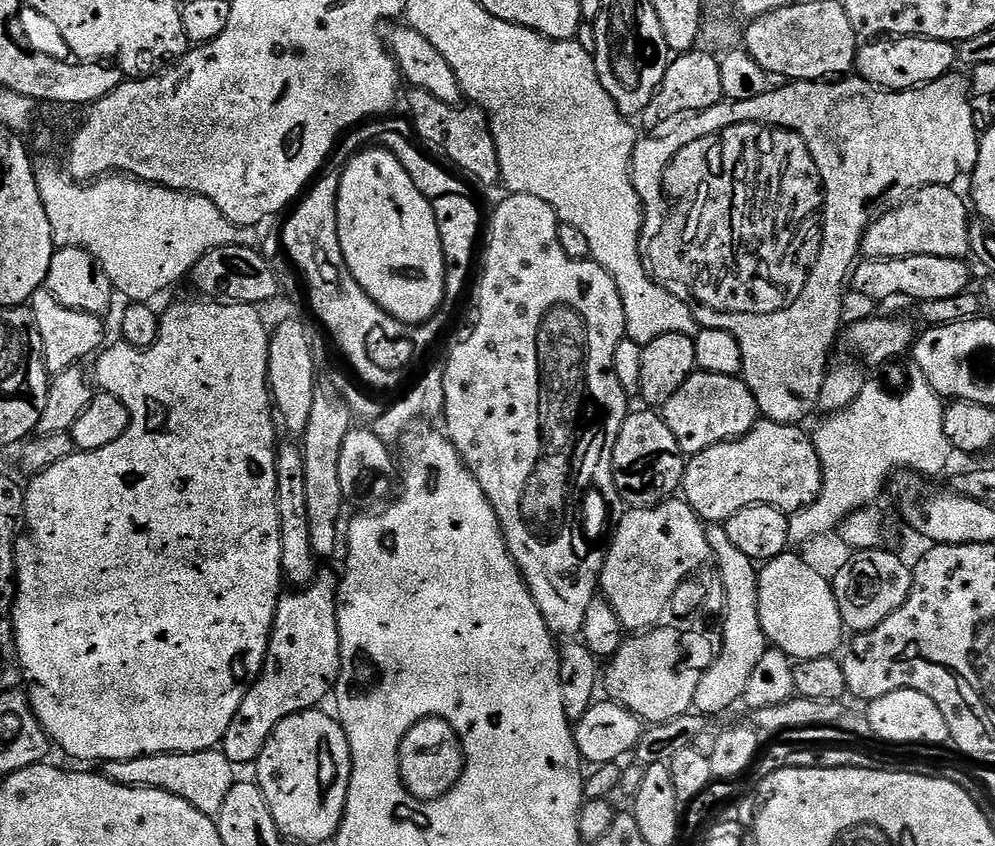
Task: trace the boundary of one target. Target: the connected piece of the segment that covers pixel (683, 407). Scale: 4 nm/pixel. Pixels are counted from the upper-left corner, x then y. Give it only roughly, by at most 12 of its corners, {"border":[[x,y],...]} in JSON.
{"border":[[699,370],[662,405],[680,451],[761,419],[743,378]]}

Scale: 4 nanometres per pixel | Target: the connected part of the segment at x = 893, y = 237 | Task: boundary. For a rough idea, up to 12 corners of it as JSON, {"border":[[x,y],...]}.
{"border":[[955,187],[917,188],[864,231],[869,260],[972,251]]}

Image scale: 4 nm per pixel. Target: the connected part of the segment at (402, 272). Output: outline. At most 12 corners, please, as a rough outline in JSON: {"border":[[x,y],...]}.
{"border":[[383,146],[338,176],[354,282],[403,324],[441,311],[432,201]]}

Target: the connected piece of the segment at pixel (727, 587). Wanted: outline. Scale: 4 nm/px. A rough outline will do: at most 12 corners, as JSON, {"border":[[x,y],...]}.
{"border":[[705,523],[720,571],[724,633],[692,706],[720,716],[743,701],[770,645],[758,618],[760,574]]}

